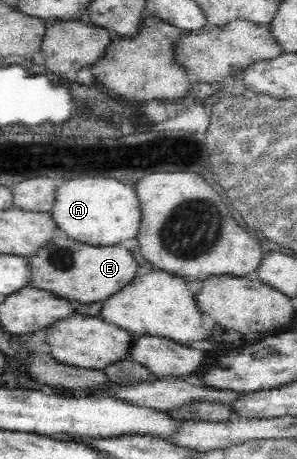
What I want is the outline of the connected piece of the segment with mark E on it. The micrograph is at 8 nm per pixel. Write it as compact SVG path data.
M59 233L51 237L42 247L37 249L37 253L26 258L26 263L30 268L30 286L41 289L45 292L53 293L56 297L67 301L77 301L80 304L105 302L123 290L136 276L139 275L139 265L133 258L131 251L127 247L119 245L93 246L72 240L67 235Z

